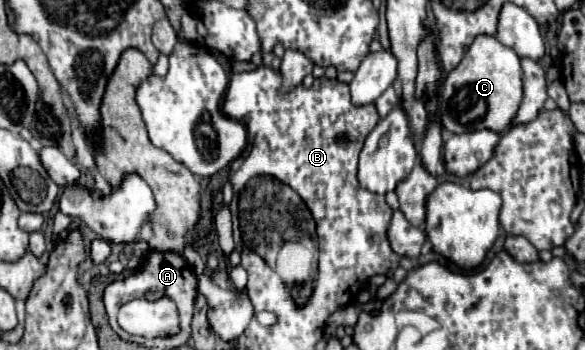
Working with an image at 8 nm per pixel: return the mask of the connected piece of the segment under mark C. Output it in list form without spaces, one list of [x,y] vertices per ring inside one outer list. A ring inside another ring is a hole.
[[[477,35],[461,63],[447,73],[441,89],[441,123],[451,133],[491,129],[501,133],[509,127],[523,97],[521,65],[513,49],[491,35]]]

